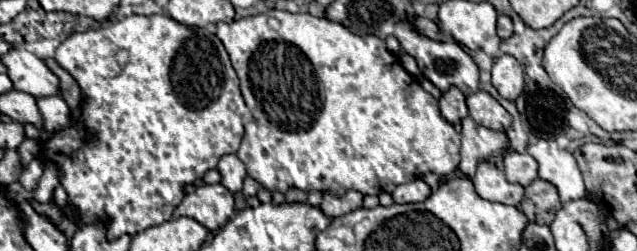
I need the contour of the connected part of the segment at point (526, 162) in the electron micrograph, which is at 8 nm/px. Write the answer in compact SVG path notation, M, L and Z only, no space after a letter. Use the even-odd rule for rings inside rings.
M507 153L505 155L505 175L507 181L527 187L537 179L537 161L527 153Z

